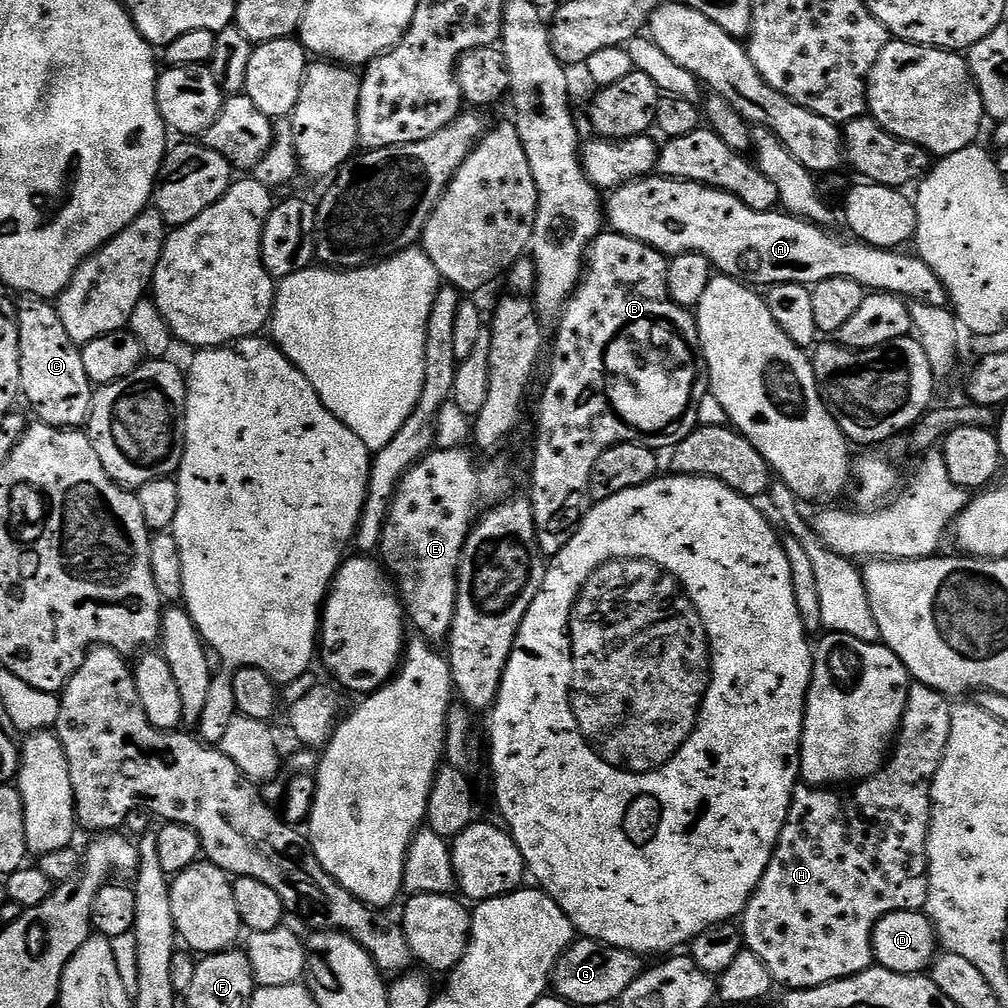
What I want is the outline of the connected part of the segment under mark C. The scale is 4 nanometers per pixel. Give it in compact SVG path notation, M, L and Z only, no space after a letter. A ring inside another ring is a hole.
M21 295L16 325L20 339L20 390L23 399L32 403L35 419L55 428L83 429L92 409L94 385L86 378L86 366L82 366L81 345L66 334L55 303L42 296Z

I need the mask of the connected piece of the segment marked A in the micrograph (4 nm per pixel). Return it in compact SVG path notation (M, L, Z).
M653 174L643 180L635 180L632 184L623 184L611 193L612 196L606 200L606 220L610 225L611 231L621 232L623 236L629 236L635 240L641 240L643 244L649 244L652 248L657 248L659 252L664 253L665 257L680 256L683 252L697 252L707 258L709 264L717 273L731 276L733 278L743 277L749 285L752 286L771 286L773 284L806 284L814 285L822 282L826 278L850 278L854 282L858 282L866 290L875 290L878 292L892 292L895 296L902 296L909 301L917 300L923 304L930 306L938 306L939 308L948 308L950 297L946 286L938 278L938 274L934 274L934 270L930 270L930 266L926 266L926 262L921 260L919 255L903 256L905 253L900 250L889 250L886 248L871 248L870 245L863 242L857 242L855 239L839 240L829 229L820 227L819 224L809 224L806 220L800 220L796 216L789 216L780 210L771 212L759 212L758 210L750 210L750 206L746 206L737 196L732 196L728 192L722 192L719 188L708 188L705 184L695 184L693 180L669 180L667 176Z

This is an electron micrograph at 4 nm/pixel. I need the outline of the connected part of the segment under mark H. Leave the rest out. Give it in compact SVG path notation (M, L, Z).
M913 683L908 689L904 720L900 724L900 731L894 740L894 751L879 772L869 776L866 780L859 781L847 790L833 790L828 786L798 786L793 790L790 810L786 822L782 826L780 841L776 844L774 854L742 913L744 947L747 951L758 954L758 958L762 958L762 962L766 962L766 970L770 970L773 981L777 985L785 984L783 987L788 990L813 988L814 986L822 986L826 982L850 978L862 970L873 967L872 935L878 922L882 918L886 918L886 914L918 912L927 905L928 831L932 821L932 783L938 774L942 754L946 754L946 742L950 742L951 717L952 704L949 697L925 684Z

